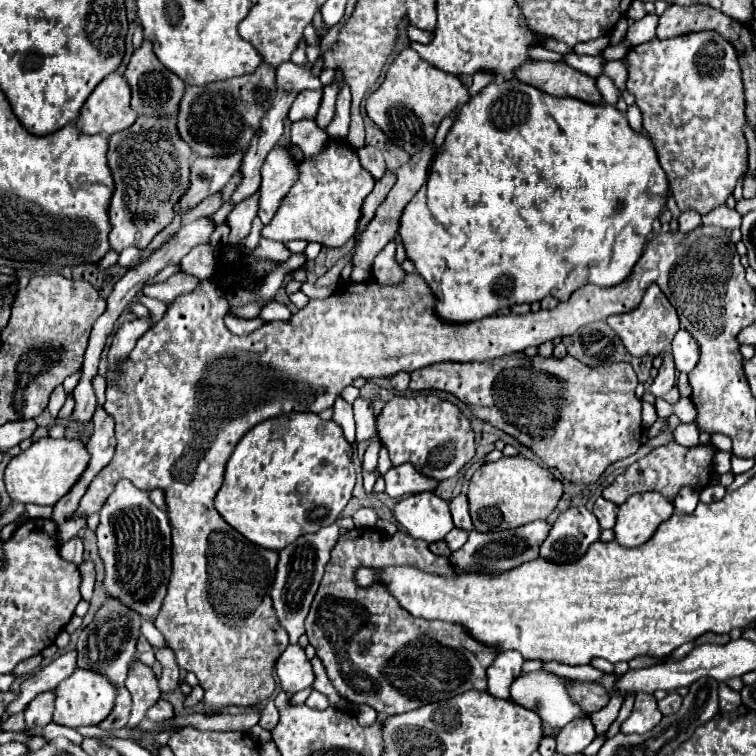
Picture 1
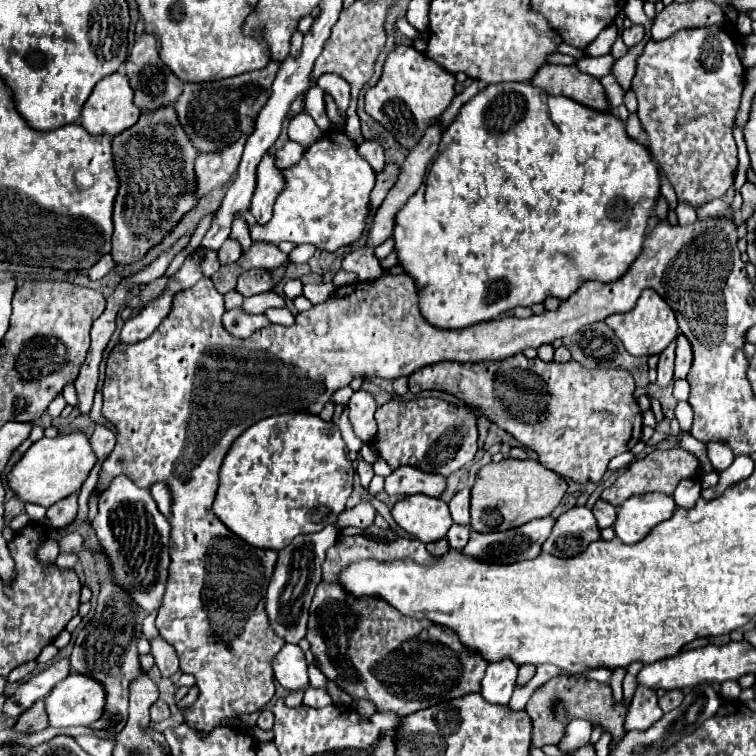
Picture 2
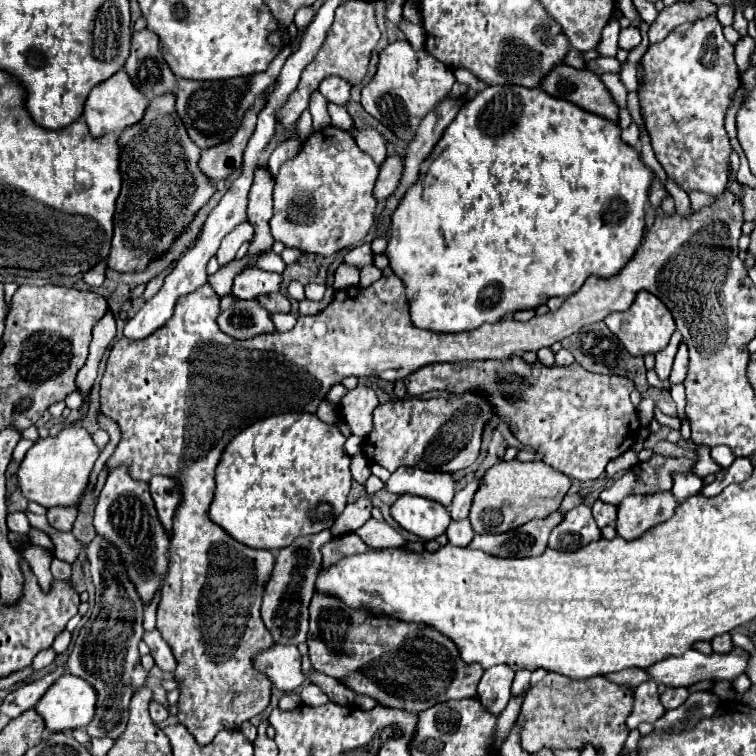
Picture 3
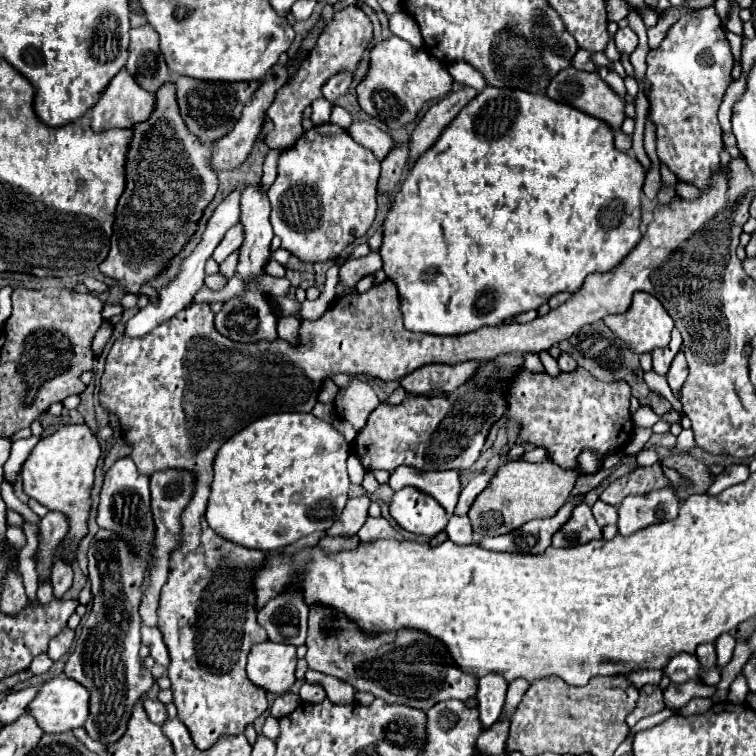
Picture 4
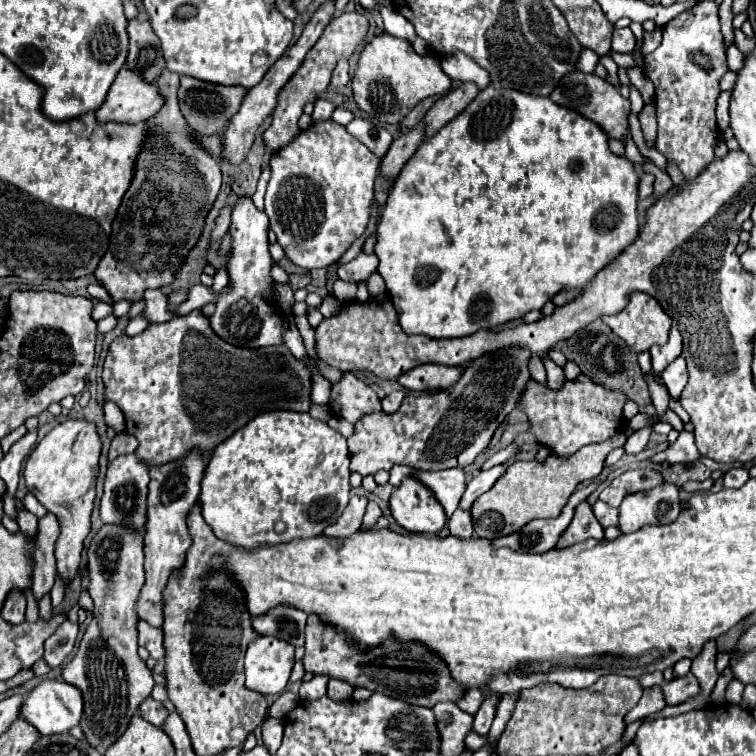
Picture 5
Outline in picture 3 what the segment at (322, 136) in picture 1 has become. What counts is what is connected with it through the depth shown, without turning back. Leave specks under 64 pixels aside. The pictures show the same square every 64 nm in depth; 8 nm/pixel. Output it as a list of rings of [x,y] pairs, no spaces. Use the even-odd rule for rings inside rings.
[[[304,110],[304,112],[302,112],[302,116],[300,116],[300,120],[298,120],[298,136],[300,136],[302,140],[306,140],[312,132],[314,132],[314,128],[312,128],[310,112],[308,112],[308,110]]]

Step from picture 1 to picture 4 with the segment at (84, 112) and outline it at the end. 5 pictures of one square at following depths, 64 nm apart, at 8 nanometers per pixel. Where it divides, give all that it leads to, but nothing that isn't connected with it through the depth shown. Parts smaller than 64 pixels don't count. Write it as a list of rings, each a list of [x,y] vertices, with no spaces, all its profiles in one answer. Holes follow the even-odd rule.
[[[120,70],[108,88],[104,90],[100,102],[92,108],[92,128],[132,128],[144,122],[154,112],[154,94],[136,84],[136,80]]]

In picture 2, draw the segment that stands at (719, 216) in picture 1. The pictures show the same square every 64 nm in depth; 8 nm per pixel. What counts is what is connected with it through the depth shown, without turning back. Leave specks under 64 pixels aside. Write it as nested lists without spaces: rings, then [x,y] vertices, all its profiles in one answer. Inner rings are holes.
[[[714,198],[714,200],[710,200],[710,202],[696,208],[696,214],[698,214],[698,218],[710,218],[710,216],[724,216],[724,214],[728,214],[734,220],[734,210],[730,208],[730,204],[726,204],[720,198]]]

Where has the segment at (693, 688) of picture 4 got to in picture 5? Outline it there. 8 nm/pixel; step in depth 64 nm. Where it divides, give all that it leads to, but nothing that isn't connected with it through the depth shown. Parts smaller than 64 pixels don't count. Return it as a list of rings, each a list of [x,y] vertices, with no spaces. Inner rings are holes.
[[[686,674],[686,676],[678,676],[674,678],[672,682],[666,682],[662,686],[664,690],[664,698],[666,698],[666,704],[674,706],[674,704],[682,704],[686,702],[688,698],[696,696],[700,692],[700,686],[698,686],[698,680],[694,674]]]

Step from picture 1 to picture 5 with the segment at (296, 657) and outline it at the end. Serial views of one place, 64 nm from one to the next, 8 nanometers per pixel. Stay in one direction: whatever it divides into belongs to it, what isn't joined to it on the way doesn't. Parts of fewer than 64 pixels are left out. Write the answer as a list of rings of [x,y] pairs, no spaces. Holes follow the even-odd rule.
[[[258,636],[244,656],[246,688],[260,694],[282,694],[294,666],[294,646],[274,636]]]

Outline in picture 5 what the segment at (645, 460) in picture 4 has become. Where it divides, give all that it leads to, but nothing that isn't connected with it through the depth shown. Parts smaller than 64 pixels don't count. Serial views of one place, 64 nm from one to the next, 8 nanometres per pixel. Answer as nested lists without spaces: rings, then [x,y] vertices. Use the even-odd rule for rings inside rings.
[[[680,432],[680,436],[678,436],[678,440],[672,444],[672,448],[668,448],[668,450],[664,450],[664,452],[658,452],[654,458],[652,458],[652,462],[656,462],[656,464],[660,464],[660,462],[664,462],[664,460],[668,460],[668,462],[672,462],[672,464],[676,464],[676,462],[694,462],[694,460],[698,460],[700,458],[700,452],[698,452],[698,448],[696,448],[696,444],[694,444],[694,434],[690,434],[690,432]]]

